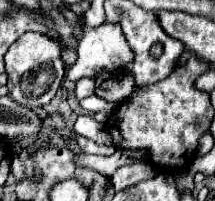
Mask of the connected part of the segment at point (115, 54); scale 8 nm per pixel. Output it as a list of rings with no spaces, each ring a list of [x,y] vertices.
[[[84,20],[78,22],[82,38],[78,42],[78,62],[68,70],[66,78],[76,82],[84,76],[96,78],[102,72],[120,70],[132,62],[132,48],[128,46],[120,24],[104,22],[98,28],[90,28]]]

